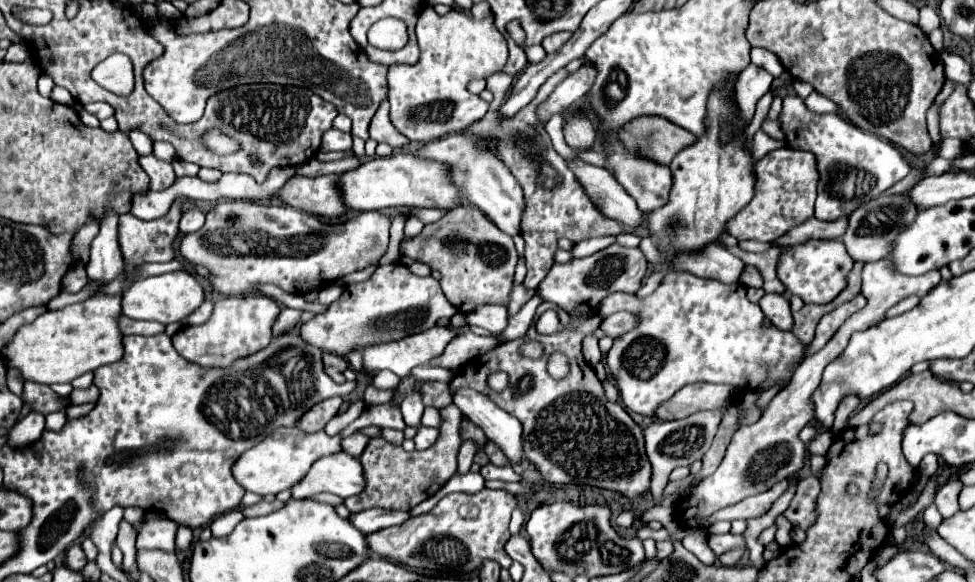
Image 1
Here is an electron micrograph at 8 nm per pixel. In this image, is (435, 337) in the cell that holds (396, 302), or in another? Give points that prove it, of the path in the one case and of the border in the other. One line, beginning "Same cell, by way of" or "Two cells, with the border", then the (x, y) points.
Two cells, with the border (363, 351), (367, 347), (379, 345), (379, 343), (395, 342), (396, 340), (406, 338), (406, 336), (425, 332), (437, 326)

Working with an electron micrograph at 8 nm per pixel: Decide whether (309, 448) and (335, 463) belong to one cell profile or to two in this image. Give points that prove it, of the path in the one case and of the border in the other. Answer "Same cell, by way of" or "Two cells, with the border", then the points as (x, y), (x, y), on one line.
Two cells, with the border (291, 490), (292, 486), (297, 485), (298, 482), (302, 481), (302, 478), (305, 478), (314, 462), (327, 455), (341, 451)

